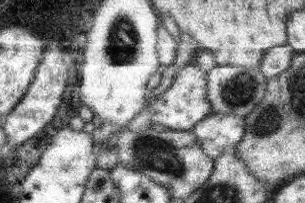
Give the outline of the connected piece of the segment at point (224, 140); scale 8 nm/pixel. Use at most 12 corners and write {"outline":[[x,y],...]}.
{"outline":[[211,112],[192,130],[209,158],[243,138],[245,117]]}

